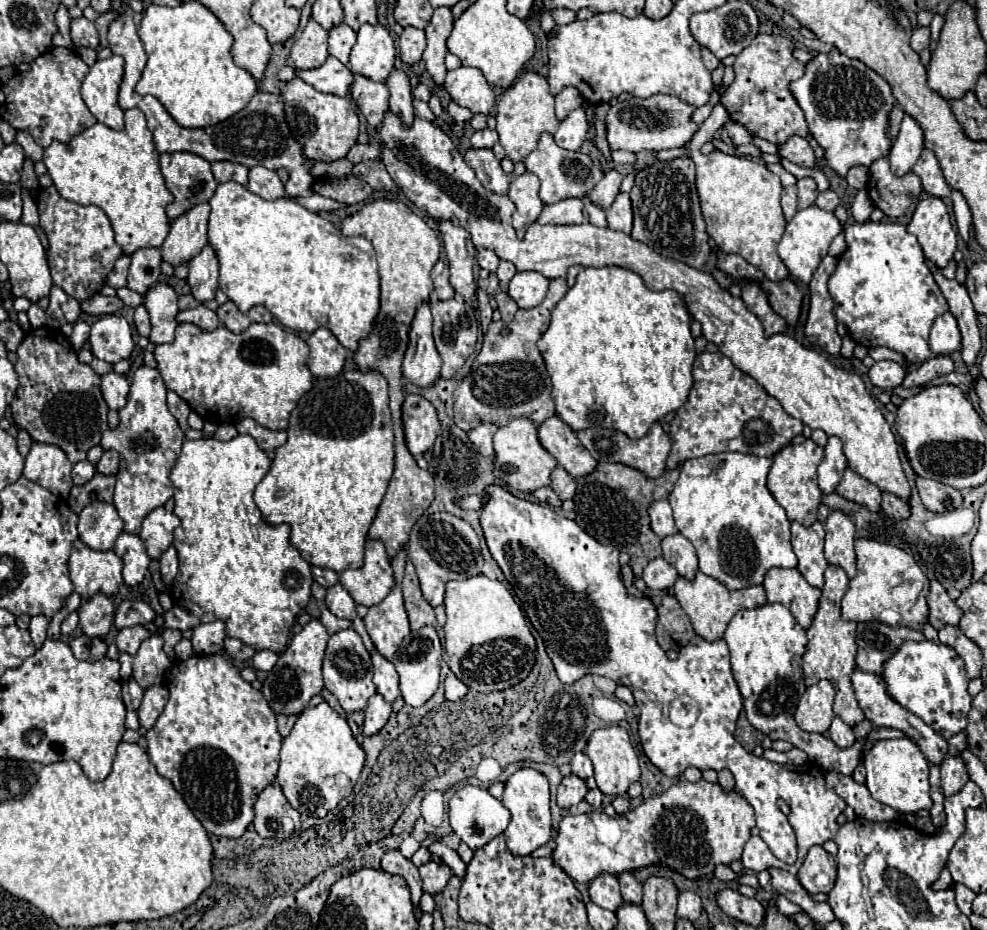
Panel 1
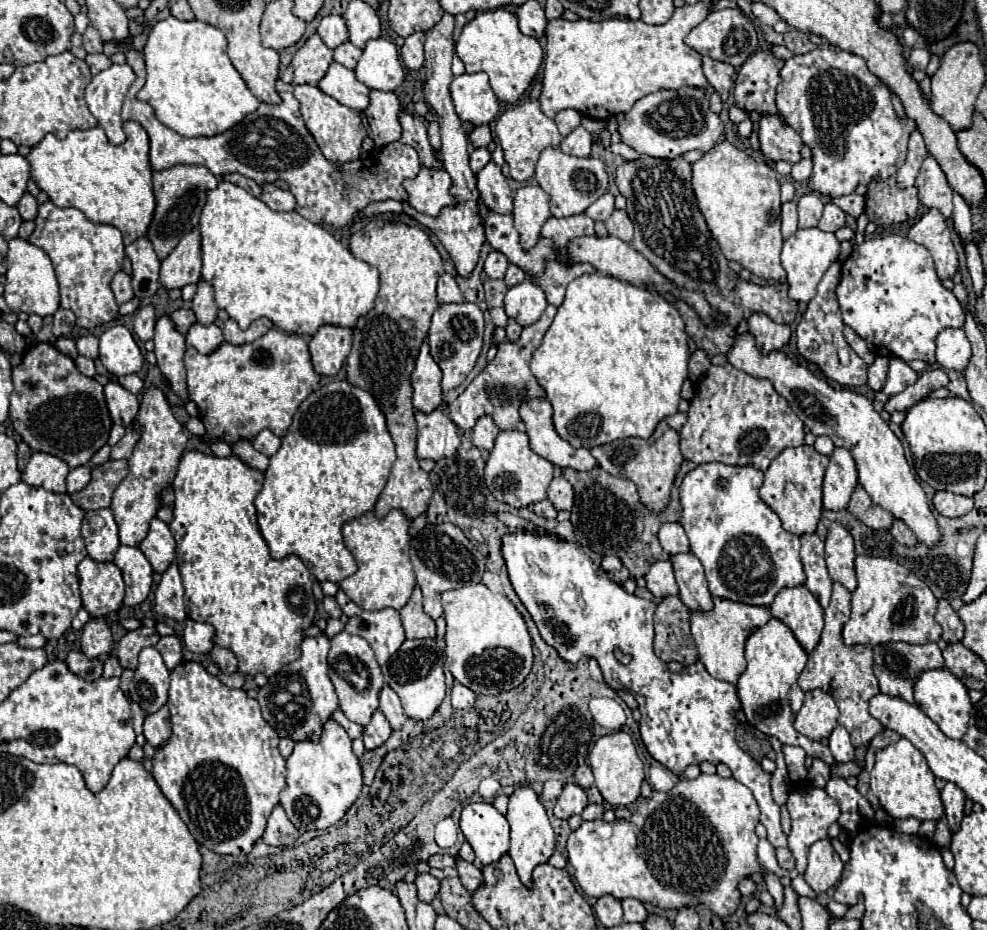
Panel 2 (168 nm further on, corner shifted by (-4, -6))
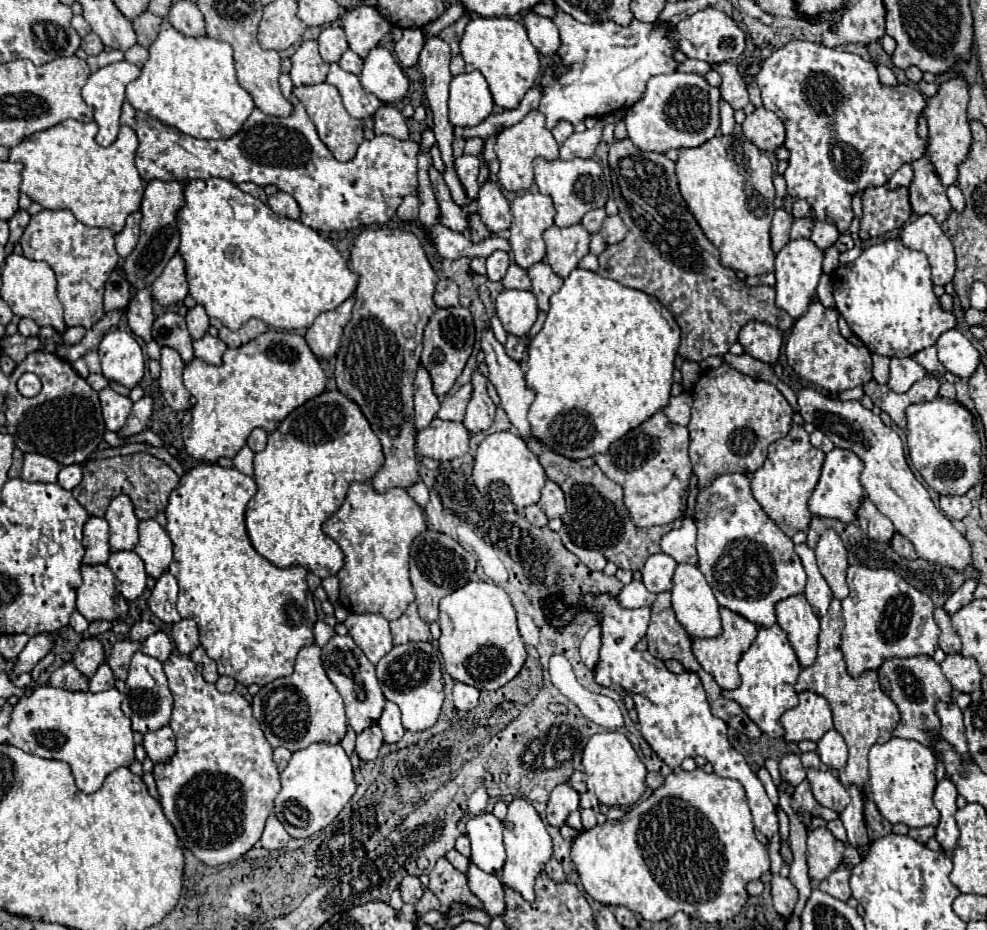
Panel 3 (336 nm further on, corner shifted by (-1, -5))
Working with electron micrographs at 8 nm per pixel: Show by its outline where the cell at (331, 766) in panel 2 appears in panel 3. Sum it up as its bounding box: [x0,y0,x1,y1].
[274,744,356,838]

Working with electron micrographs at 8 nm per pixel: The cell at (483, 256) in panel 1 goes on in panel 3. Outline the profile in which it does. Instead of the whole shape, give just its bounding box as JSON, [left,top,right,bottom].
[486,250,510,280]

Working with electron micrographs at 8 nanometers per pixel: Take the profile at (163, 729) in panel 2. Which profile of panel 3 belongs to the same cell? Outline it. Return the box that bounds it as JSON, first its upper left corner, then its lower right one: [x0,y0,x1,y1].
[144,726,176,764]

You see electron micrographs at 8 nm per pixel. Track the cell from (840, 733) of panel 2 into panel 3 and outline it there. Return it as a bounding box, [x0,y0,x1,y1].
[816,730,848,770]

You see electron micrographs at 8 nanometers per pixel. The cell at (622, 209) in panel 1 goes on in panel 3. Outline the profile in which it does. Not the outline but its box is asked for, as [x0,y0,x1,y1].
[600,216,626,244]

